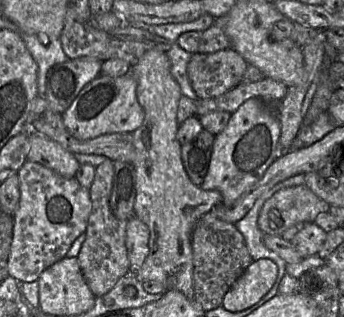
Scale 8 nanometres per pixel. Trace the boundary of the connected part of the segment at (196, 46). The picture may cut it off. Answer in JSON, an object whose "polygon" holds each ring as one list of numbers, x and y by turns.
{"polygon":[[223,16,215,18,213,24,204,31,183,33,175,44,191,54,213,53,230,48,230,41,223,31,223,20]]}

